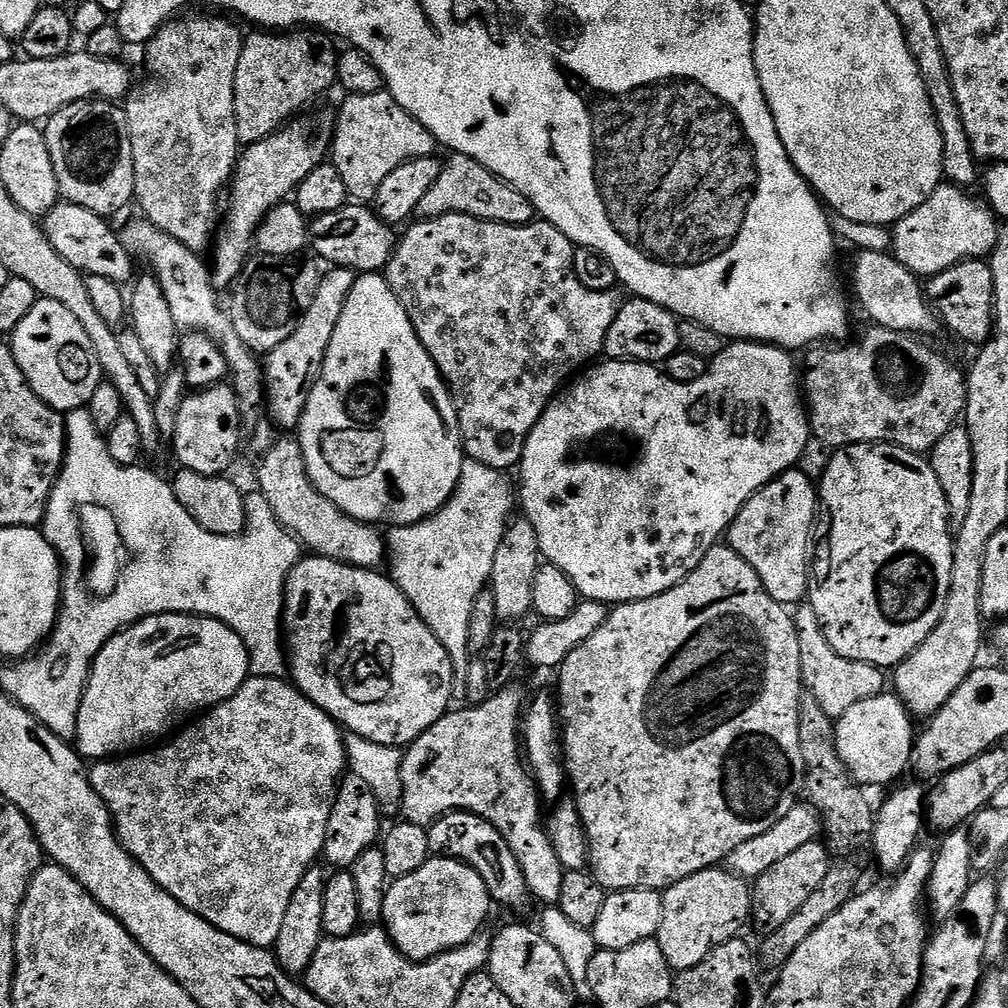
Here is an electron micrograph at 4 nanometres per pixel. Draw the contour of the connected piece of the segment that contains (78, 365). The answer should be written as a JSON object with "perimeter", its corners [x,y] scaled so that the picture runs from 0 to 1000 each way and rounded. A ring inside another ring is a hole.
{"perimeter":[[[37,297],[36,303],[18,319],[10,331],[10,344],[16,362],[22,367],[24,378],[32,384],[32,389],[43,401],[55,409],[66,411],[75,405],[82,405],[91,394],[93,387],[101,380],[101,370],[97,362],[85,327],[81,320],[60,300]]]}

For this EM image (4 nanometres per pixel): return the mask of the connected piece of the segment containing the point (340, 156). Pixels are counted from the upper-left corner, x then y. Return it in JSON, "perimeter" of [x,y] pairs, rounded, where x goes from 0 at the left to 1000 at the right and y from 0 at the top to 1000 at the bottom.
{"perimeter":[[[383,89],[375,93],[345,95],[342,100],[333,115],[333,132],[327,135],[327,162],[333,167],[350,199],[368,199],[387,169],[395,169],[395,165],[404,159],[414,159],[434,150],[433,138],[406,111],[399,109],[399,105],[395,105],[395,101]]]}

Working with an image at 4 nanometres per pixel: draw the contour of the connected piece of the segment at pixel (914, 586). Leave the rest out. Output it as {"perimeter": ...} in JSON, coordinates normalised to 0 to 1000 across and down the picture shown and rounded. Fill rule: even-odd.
{"perimeter":[[[843,440],[839,444],[828,445],[821,453],[817,471],[812,476],[812,500],[815,505],[815,516],[821,525],[817,533],[808,540],[808,555],[804,560],[801,598],[813,615],[813,624],[817,627],[819,637],[835,653],[843,653],[847,657],[862,659],[874,665],[888,664],[900,651],[912,641],[923,629],[925,619],[917,616],[917,610],[925,599],[925,586],[929,583],[929,559],[933,551],[943,553],[946,539],[945,529],[940,528],[940,500],[937,497],[938,481],[926,470],[916,451],[901,448],[897,444],[888,444],[886,440]]]}

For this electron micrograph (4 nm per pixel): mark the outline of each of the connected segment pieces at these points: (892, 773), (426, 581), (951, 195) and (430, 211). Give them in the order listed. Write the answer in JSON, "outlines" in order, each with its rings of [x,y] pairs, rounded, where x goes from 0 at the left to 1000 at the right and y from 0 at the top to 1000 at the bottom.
{"outlines":[[[[874,688],[867,692],[859,692],[859,696],[851,696],[851,700],[843,700],[839,708],[835,708],[827,718],[827,750],[837,757],[836,765],[850,779],[885,778],[893,768],[900,765],[905,752],[907,737],[906,711],[897,702],[897,697],[888,688]]],[[[461,455],[452,485],[430,512],[414,520],[386,523],[383,528],[388,574],[422,619],[433,625],[440,619],[443,647],[456,635],[461,615],[468,614],[468,605],[477,594],[476,586],[481,586],[488,574],[490,550],[505,515],[504,507],[510,504],[510,484],[500,472],[495,464]]],[[[943,181],[933,182],[927,192],[911,204],[911,208],[899,212],[899,216],[892,218],[884,227],[884,253],[909,274],[929,274],[955,258],[983,255],[988,243],[989,215],[971,197],[968,199],[956,190],[959,189],[955,186]]],[[[455,153],[445,154],[445,159],[439,160],[437,172],[435,173],[435,181],[431,181],[431,185],[427,185],[427,189],[419,196],[419,200],[415,200],[412,213],[418,218],[426,218],[427,216],[435,216],[441,214],[447,210],[469,214],[475,218],[485,218],[491,222],[527,222],[530,218],[530,207],[527,200],[518,192],[514,192],[507,187],[501,179],[495,179],[493,175],[479,167],[472,159],[467,159],[464,155]]]]}

